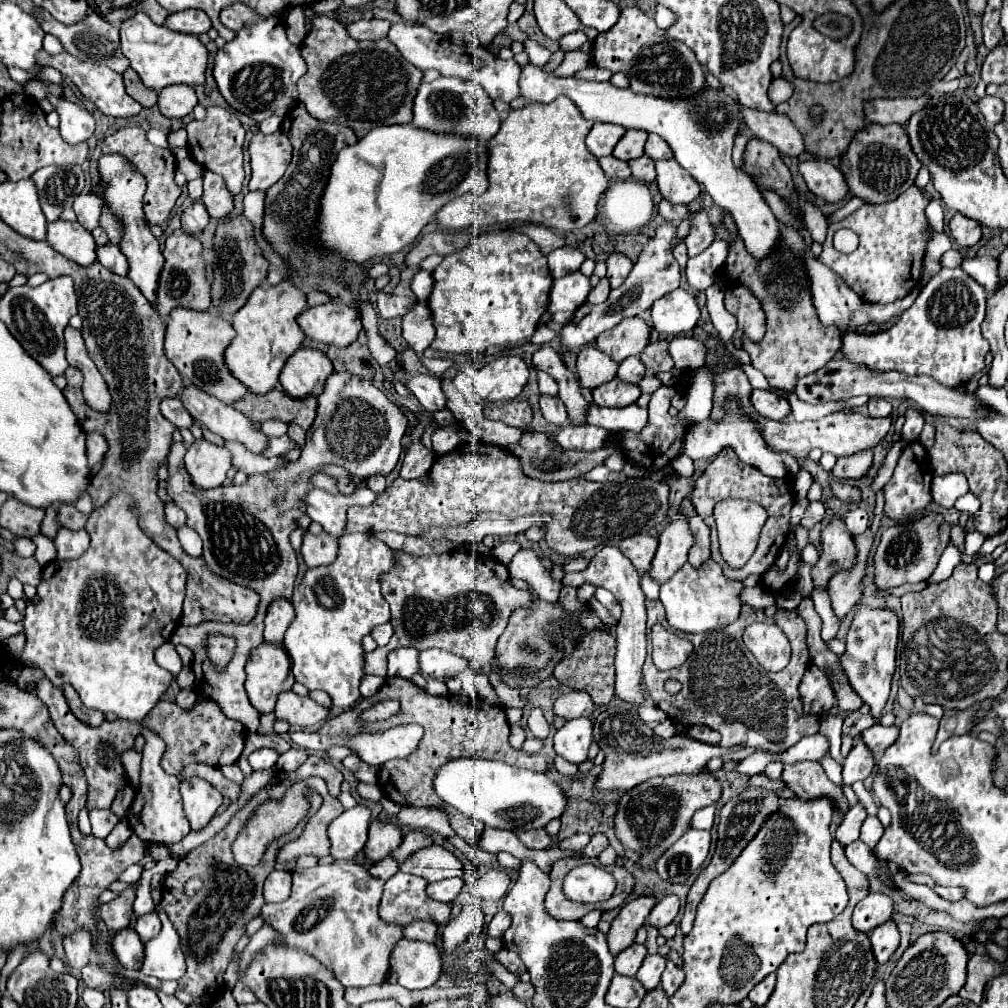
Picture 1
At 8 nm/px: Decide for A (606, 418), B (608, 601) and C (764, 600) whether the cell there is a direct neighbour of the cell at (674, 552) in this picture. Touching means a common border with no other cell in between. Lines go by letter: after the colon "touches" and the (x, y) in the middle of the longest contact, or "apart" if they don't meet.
A: apart
B: apart
C: apart

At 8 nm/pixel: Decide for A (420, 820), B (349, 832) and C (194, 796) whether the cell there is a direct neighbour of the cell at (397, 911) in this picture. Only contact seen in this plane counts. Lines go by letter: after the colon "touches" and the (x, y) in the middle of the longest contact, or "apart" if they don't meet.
A: apart
B: apart
C: apart

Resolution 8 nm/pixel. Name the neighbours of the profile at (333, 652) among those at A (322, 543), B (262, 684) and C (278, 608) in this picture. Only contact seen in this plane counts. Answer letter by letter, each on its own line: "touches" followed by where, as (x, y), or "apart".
A: touches (332, 562)
B: touches (289, 660)
C: touches (291, 621)

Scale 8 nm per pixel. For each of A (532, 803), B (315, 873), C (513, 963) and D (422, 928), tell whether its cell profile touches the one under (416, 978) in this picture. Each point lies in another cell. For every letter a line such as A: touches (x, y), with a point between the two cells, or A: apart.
A: apart
B: touches (390, 953)
C: apart
D: touches (418, 940)

